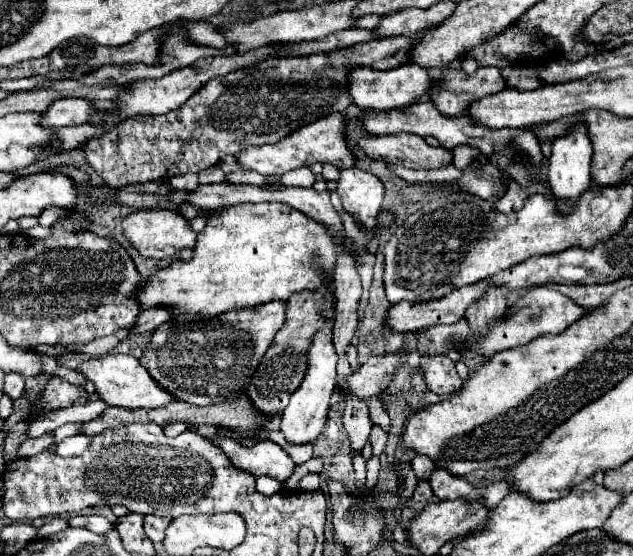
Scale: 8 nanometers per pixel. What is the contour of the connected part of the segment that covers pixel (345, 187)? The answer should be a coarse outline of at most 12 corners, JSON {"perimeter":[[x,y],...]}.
{"perimeter":[[360,168],[340,170],[342,210],[378,228],[382,182]]}

